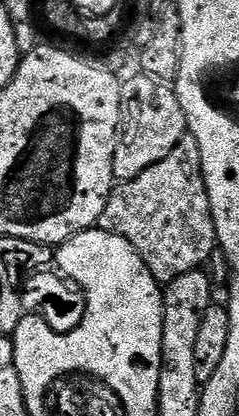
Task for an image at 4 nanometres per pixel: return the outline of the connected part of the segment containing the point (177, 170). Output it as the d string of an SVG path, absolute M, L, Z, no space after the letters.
M189 134L182 136L168 158L160 158L156 166L148 166L148 170L144 170L144 174L136 174L136 178L121 181L110 193L97 227L112 234L120 234L125 240L132 242L136 254L144 258L148 270L152 270L154 277L163 286L180 278L180 274L196 272L209 265L211 256L216 252L218 235L208 202L208 190L204 186L200 146L196 146L196 138Z

